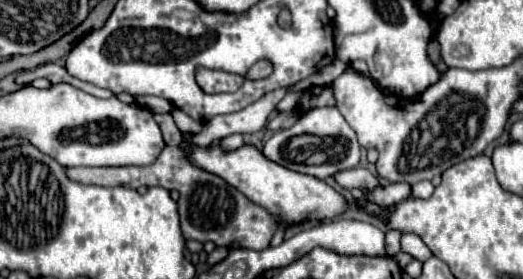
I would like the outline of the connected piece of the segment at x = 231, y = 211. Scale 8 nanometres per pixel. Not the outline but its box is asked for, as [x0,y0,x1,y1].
[65,113,277,251]

